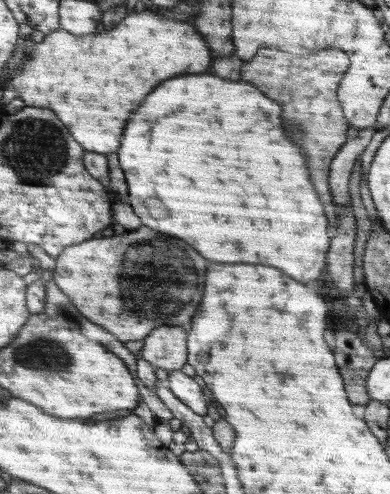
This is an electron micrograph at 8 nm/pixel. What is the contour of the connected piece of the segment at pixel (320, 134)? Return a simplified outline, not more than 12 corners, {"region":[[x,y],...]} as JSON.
{"region":[[339,47],[257,51],[241,78],[281,104],[313,188],[337,224],[329,164],[349,126]]}

